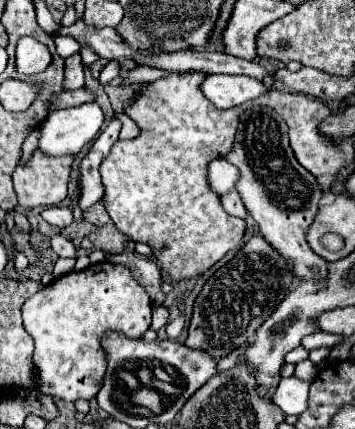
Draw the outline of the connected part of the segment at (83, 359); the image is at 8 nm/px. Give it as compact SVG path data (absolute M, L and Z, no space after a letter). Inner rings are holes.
M101 261L85 271L63 275L37 291L23 303L22 318L34 339L33 363L37 363L41 389L55 399L89 401L99 393L107 367L99 343L101 333L117 329L127 337L143 337L151 325L151 305L149 295L133 279L127 265Z

